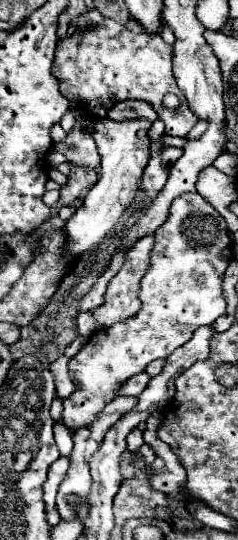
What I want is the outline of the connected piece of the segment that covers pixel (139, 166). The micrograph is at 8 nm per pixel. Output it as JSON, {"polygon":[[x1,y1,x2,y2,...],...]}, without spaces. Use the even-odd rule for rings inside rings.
{"polygon":[[108,117,94,120,94,130,96,130,94,140,102,158,100,172,98,172,100,178,82,200,82,206,76,208,72,218,64,224,66,274,70,274,76,268,76,264,82,260,86,252,92,252,94,248,98,248,98,244,106,238,106,234,118,224,118,220,134,204,136,192,140,188,142,172,150,160,150,140,146,136,150,124,152,122,142,118,124,120,124,122,112,122]]}

